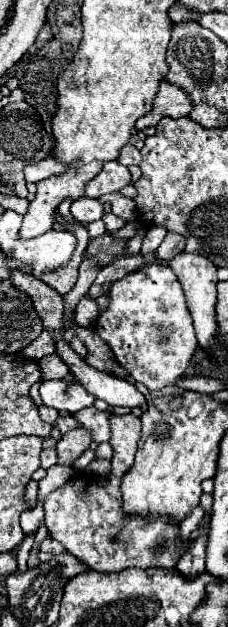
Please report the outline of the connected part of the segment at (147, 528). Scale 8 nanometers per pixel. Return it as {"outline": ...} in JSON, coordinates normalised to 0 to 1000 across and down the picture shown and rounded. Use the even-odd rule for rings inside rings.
{"outline":[[[588,659],[561,662],[491,662],[482,665],[482,710],[500,719],[491,729],[491,754],[465,761],[342,761],[263,780],[228,783],[193,799],[202,841],[219,853],[263,863],[316,885],[368,895],[395,907],[482,914],[535,911],[553,904],[772,904],[798,879],[825,876],[825,863],[798,863],[781,853],[781,841],[737,834],[728,825],[640,834],[623,828],[553,831],[553,818],[535,815],[526,796],[526,764],[588,738],[596,707],[614,700],[614,665]]]}

